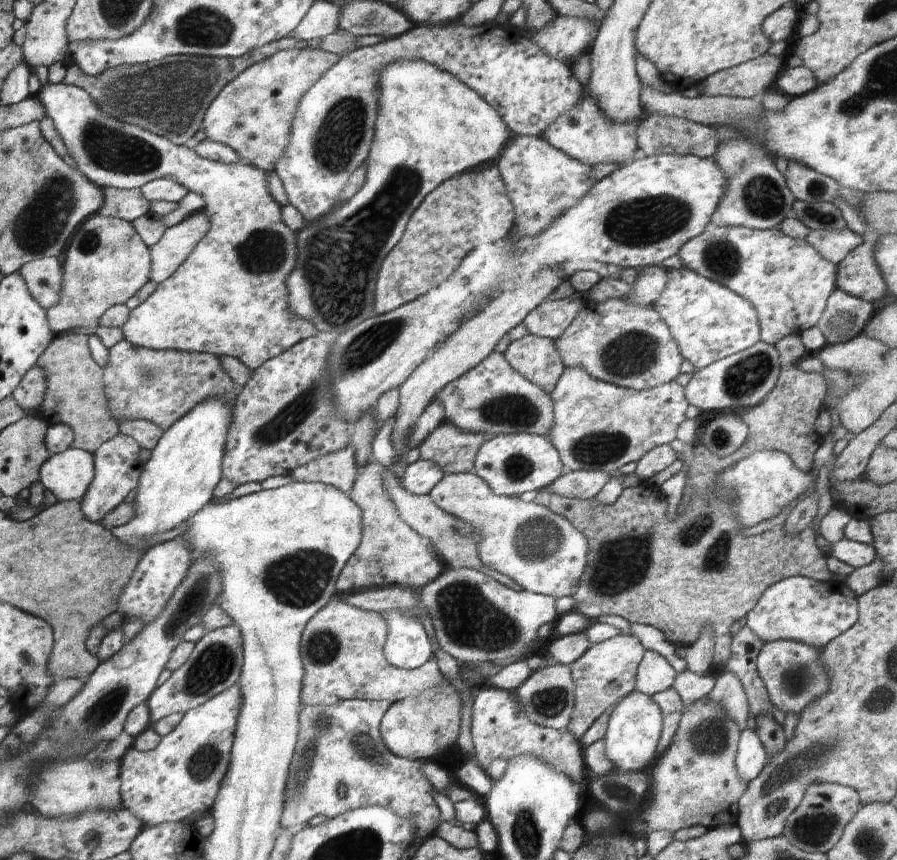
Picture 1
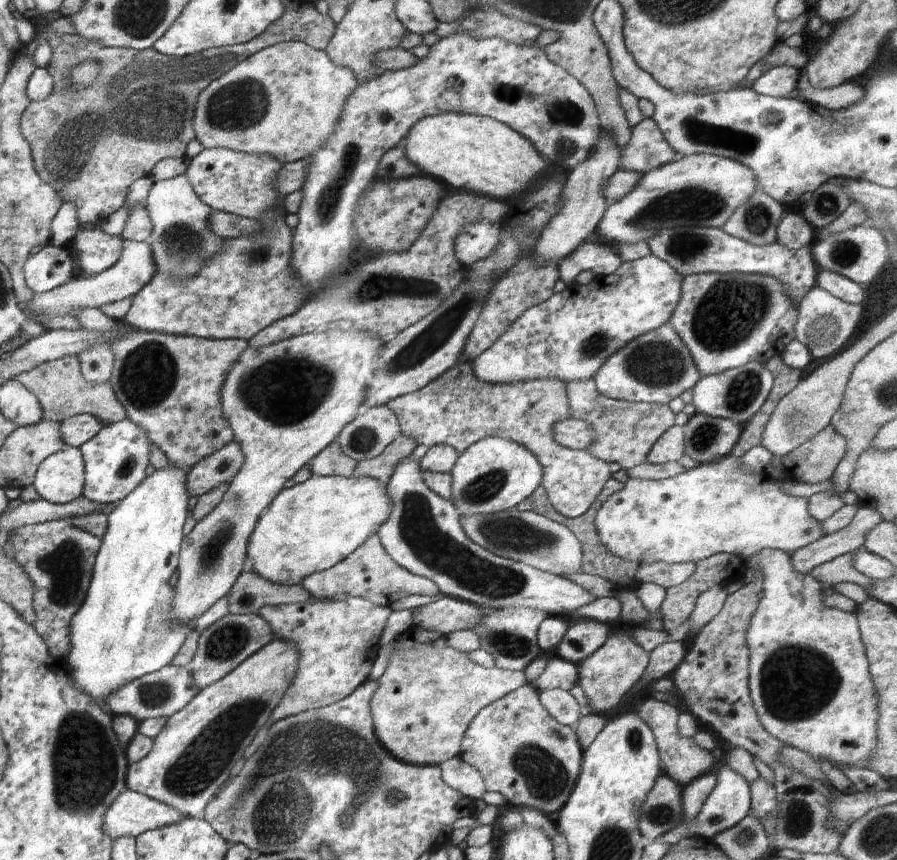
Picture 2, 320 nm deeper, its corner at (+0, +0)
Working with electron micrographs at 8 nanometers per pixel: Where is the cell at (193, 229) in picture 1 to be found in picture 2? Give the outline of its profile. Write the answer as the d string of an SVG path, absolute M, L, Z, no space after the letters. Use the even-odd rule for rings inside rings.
M124 239L120 256L118 262L104 272L90 275L88 278L72 277L67 283L56 287L55 290L33 294L31 306L24 311L29 316L29 320L41 324L46 317L52 315L75 316L84 307L102 310L104 306L138 294L144 286L155 278L155 261L151 248L146 241Z

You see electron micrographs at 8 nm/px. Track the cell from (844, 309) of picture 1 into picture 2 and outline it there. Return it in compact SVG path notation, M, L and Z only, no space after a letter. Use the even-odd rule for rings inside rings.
M814 285L798 304L795 339L806 345L814 360L836 355L848 346L852 334L857 330L856 324L860 320L860 314L862 314L861 305L844 302Z

